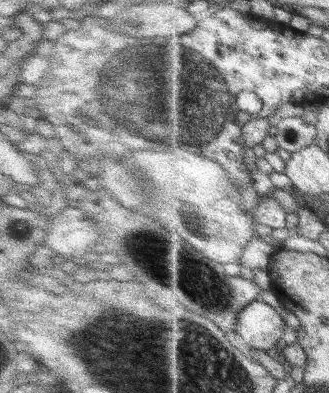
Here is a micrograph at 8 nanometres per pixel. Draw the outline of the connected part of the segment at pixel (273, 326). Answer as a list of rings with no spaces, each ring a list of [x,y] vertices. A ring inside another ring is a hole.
[[[256,300],[242,311],[236,331],[249,346],[266,352],[280,343],[286,327],[287,322],[276,307]]]

